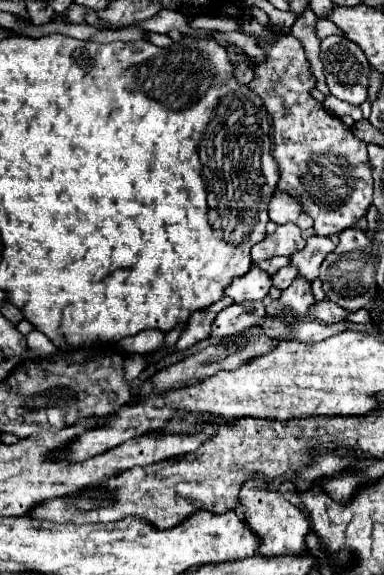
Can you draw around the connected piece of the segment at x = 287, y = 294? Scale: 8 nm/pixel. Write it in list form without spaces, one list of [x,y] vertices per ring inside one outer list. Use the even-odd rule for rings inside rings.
[[[296,277],[296,281],[282,291],[278,303],[292,315],[304,317],[308,313],[308,307],[314,303],[312,291],[310,291],[310,281],[306,281],[304,277]]]

